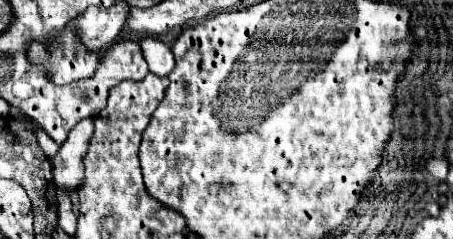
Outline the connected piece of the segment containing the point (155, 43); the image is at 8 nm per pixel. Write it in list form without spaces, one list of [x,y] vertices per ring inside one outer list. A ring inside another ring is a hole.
[[[141,38],[141,48],[143,48],[143,56],[149,64],[149,70],[155,76],[169,76],[169,72],[175,66],[175,58],[173,52],[167,44],[163,44],[159,38]]]

